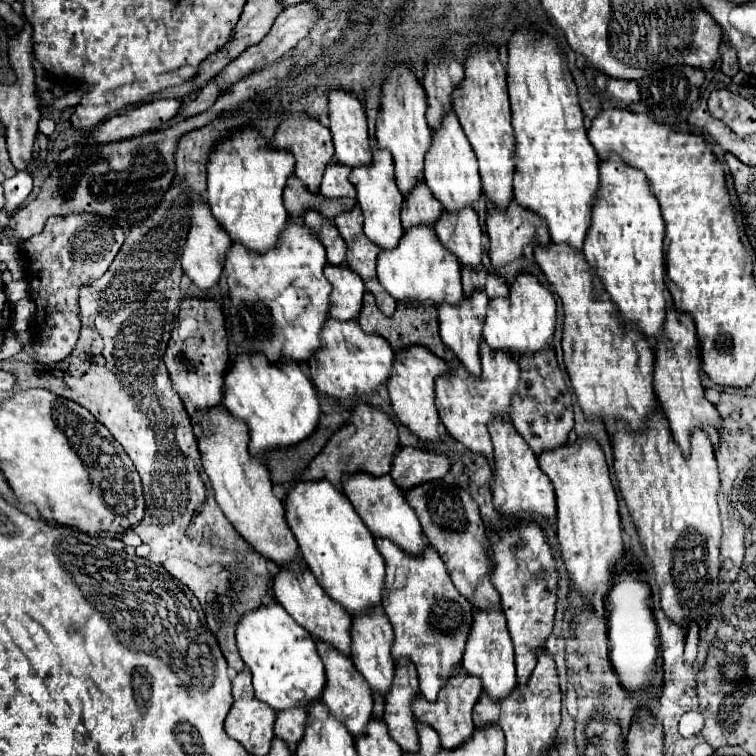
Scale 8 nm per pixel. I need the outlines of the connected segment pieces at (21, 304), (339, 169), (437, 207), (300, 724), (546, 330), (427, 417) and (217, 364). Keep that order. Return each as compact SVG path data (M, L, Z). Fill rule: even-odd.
M31 298L19 300L19 302L13 306L13 322L11 322L11 328L13 328L15 332L25 332L25 330L29 330L29 322L31 322L33 312L35 312L35 306L33 306L33 300L31 300Z
M329 164L321 182L321 194L325 198L355 198L355 186L349 182L351 168L343 168L343 164Z
M421 180L419 188L415 188L415 192L411 192L411 196L405 196L403 200L401 222L405 230L419 224L433 226L441 216L441 212L443 212L443 206L439 204L439 200L435 200L435 196L431 196L429 188Z
M289 708L289 710L277 710L275 712L275 736L297 744L303 738L307 722L307 712L305 708Z
M521 272L511 288L507 298L491 298L487 308L487 318L483 326L483 338L485 342L499 350L507 348L513 354L521 352L537 352L551 344L555 332L555 298L533 274Z
M407 348L407 352L397 352L393 360L393 370L387 380L387 390L391 398L391 406L395 414L399 416L401 424L405 424L413 434L417 434L423 440L435 440L439 432L439 416L435 410L435 378L447 372L447 364L435 356L433 352L427 352L427 348Z
M185 296L181 300L179 316L175 318L175 328L165 352L165 364L171 374L173 388L179 392L183 404L207 408L221 402L221 386L227 370L227 334L225 316L217 302Z

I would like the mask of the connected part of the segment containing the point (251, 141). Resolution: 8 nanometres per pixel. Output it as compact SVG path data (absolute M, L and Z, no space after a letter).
M233 130L229 140L215 144L215 152L211 152L207 162L207 200L213 216L229 232L233 242L241 242L255 252L265 252L279 240L287 224L283 188L287 184L287 178L293 174L293 168L295 160L291 160L291 152L275 152L275 148L271 148L257 130Z

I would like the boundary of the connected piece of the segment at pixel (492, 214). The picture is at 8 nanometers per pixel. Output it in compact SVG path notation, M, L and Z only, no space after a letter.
M515 200L507 206L507 212L499 212L499 208L487 208L487 234L489 234L489 256L495 268L505 266L523 256L523 248L535 238L535 212L527 212L527 208L519 208Z

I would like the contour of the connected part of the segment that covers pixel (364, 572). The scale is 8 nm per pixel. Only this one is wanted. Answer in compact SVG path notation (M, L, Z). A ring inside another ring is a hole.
M319 480L315 484L295 484L295 488L287 492L283 504L285 520L299 544L301 556L323 590L349 614L359 614L381 604L385 588L383 556L345 494L333 484L327 484L327 480Z

